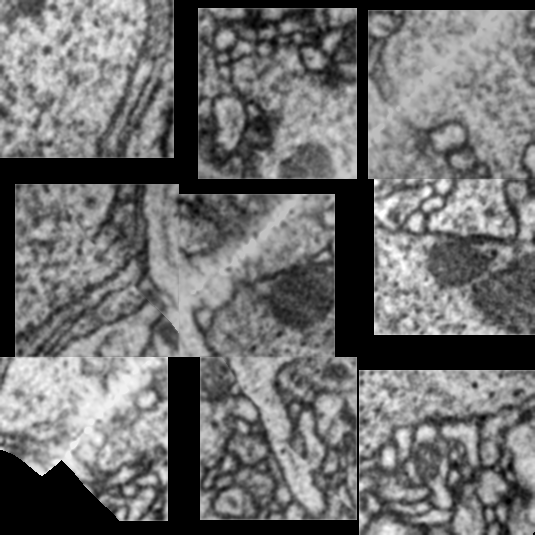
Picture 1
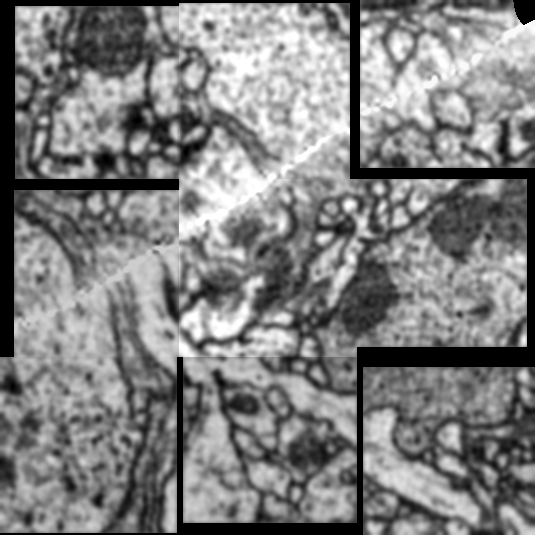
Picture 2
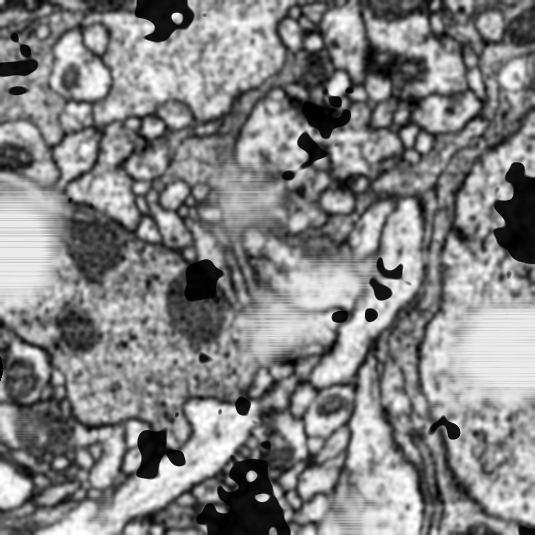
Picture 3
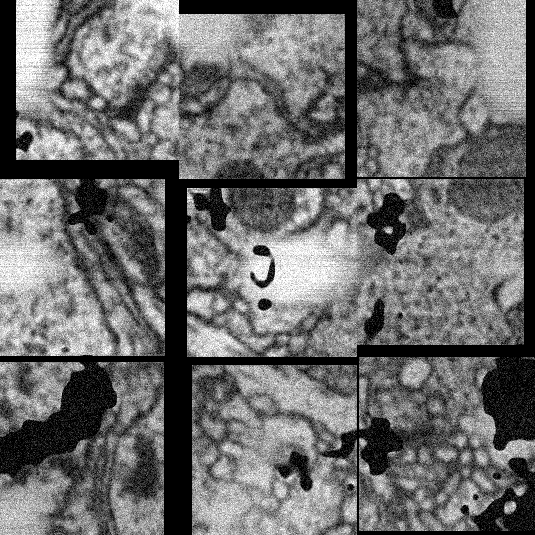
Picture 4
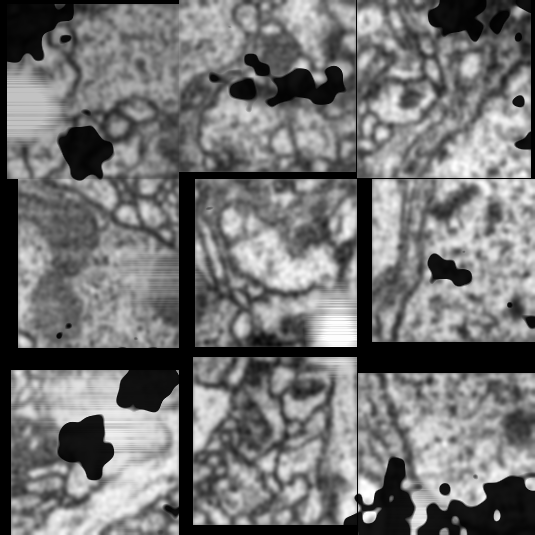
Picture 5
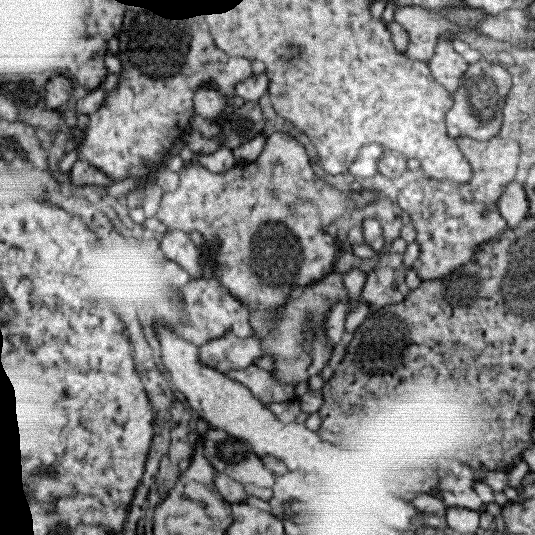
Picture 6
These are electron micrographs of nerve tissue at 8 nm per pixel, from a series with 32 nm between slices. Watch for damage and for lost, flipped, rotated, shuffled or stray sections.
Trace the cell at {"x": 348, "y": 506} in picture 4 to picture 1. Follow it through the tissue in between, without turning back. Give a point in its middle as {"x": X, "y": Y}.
{"x": 250, "y": 451}

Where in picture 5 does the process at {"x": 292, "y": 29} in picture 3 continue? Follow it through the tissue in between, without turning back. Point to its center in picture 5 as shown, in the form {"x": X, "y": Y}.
{"x": 247, "y": 14}

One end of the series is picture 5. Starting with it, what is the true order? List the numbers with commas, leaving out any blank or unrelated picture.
5, 3, 2, 1, 6, 4

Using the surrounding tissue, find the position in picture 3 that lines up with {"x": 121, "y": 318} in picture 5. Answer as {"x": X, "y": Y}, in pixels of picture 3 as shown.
{"x": 140, "y": 334}

